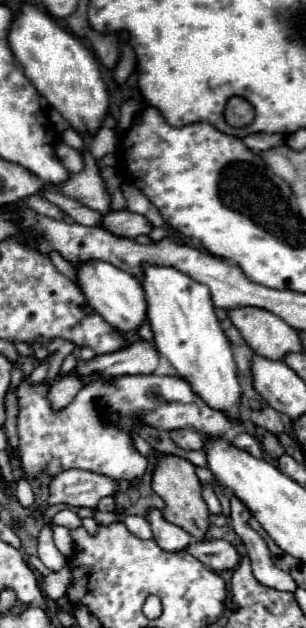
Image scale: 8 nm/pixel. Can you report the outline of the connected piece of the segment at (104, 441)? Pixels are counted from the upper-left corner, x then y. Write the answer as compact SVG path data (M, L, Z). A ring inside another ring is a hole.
M146 374L120 376L118 380L102 378L84 386L62 412L52 412L46 394L48 384L44 382L38 386L22 382L18 386L20 460L24 472L30 476L38 476L42 470L54 476L62 470L78 468L104 474L114 480L142 478L148 460L136 452L130 438L136 424L142 420L144 424L162 430L194 428L208 438L224 436L234 424L234 420L224 412L210 408L186 380L172 376Z

